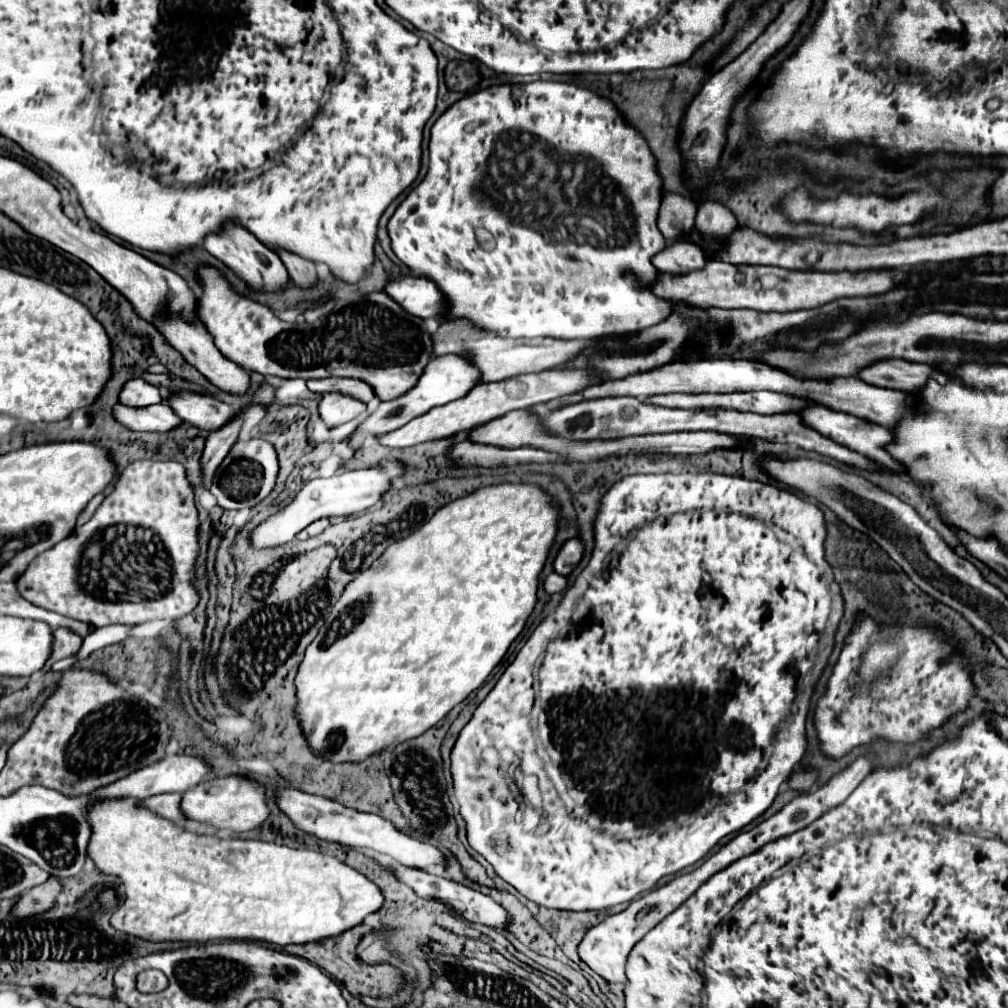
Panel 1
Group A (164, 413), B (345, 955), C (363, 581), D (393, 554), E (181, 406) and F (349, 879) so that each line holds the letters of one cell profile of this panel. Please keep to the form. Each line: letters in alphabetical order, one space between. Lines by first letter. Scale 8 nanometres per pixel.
A
B
C D
E
F

